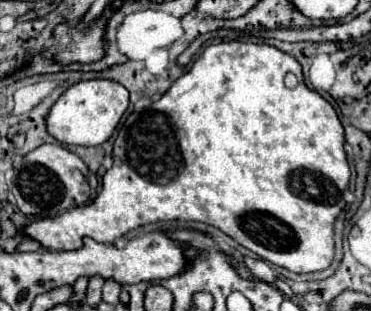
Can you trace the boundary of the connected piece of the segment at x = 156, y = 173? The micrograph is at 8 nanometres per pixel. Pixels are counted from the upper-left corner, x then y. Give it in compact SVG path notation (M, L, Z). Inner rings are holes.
M232 40L212 44L207 46L203 50L203 54L193 62L193 68L189 72L185 72L181 78L177 78L171 84L171 88L157 102L153 102L143 112L133 112L125 120L125 124L119 130L117 140L113 144L113 166L103 174L103 188L91 204L87 204L83 208L69 208L63 214L57 214L53 218L35 220L35 222L27 224L19 234L27 236L31 240L37 240L47 250L77 250L77 242L81 242L81 238L85 238L85 236L89 236L101 244L113 244L125 232L139 228L143 224L151 224L151 222L159 222L159 220L197 220L197 222L205 222L205 224L219 228L221 232L231 236L235 242L239 242L247 250L255 252L263 260L267 260L275 266L281 266L289 272L325 270L335 256L333 222L345 206L345 200L341 194L345 192L345 188L349 184L349 176L351 176L343 144L345 144L343 126L337 118L335 108L323 96L319 96L317 92L313 92L305 86L301 64L293 56L265 43ZM287 72L293 72L297 76L299 82L295 88L287 88L283 84L283 78Z

